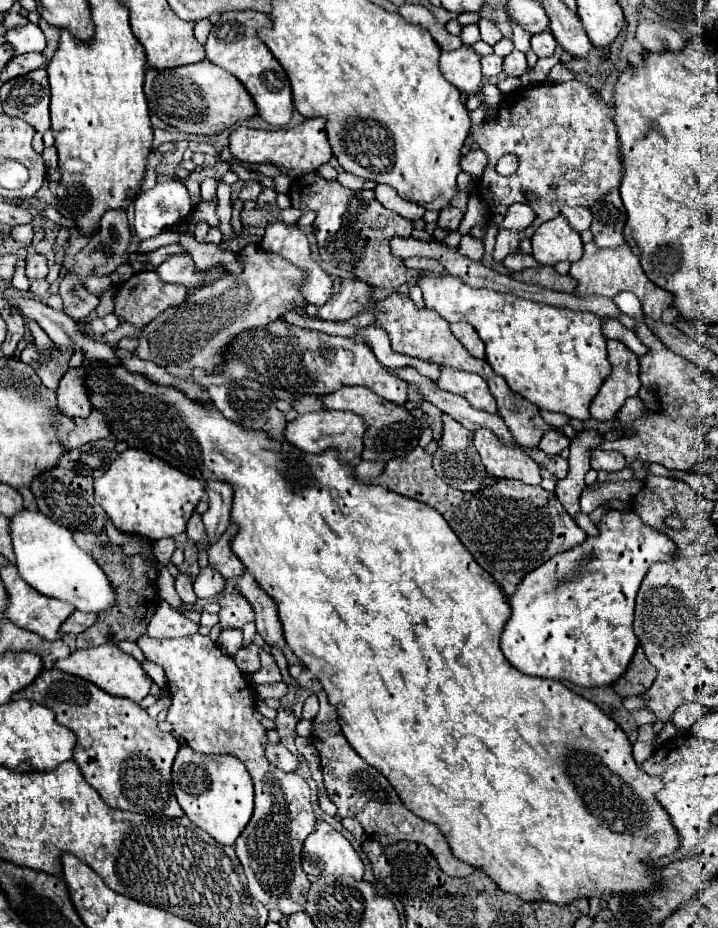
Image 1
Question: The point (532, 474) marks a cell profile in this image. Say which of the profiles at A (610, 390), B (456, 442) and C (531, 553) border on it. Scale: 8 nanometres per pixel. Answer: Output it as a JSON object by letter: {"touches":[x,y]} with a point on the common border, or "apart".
{"A":"apart","B":{"touches":[481,460]},"C":{"touches":[519,480]}}

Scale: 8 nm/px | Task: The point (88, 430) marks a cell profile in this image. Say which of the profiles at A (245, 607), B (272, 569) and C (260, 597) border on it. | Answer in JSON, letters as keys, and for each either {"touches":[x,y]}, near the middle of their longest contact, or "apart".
{"A":"apart","B":{"touches":[105,419]},"C":"apart"}

